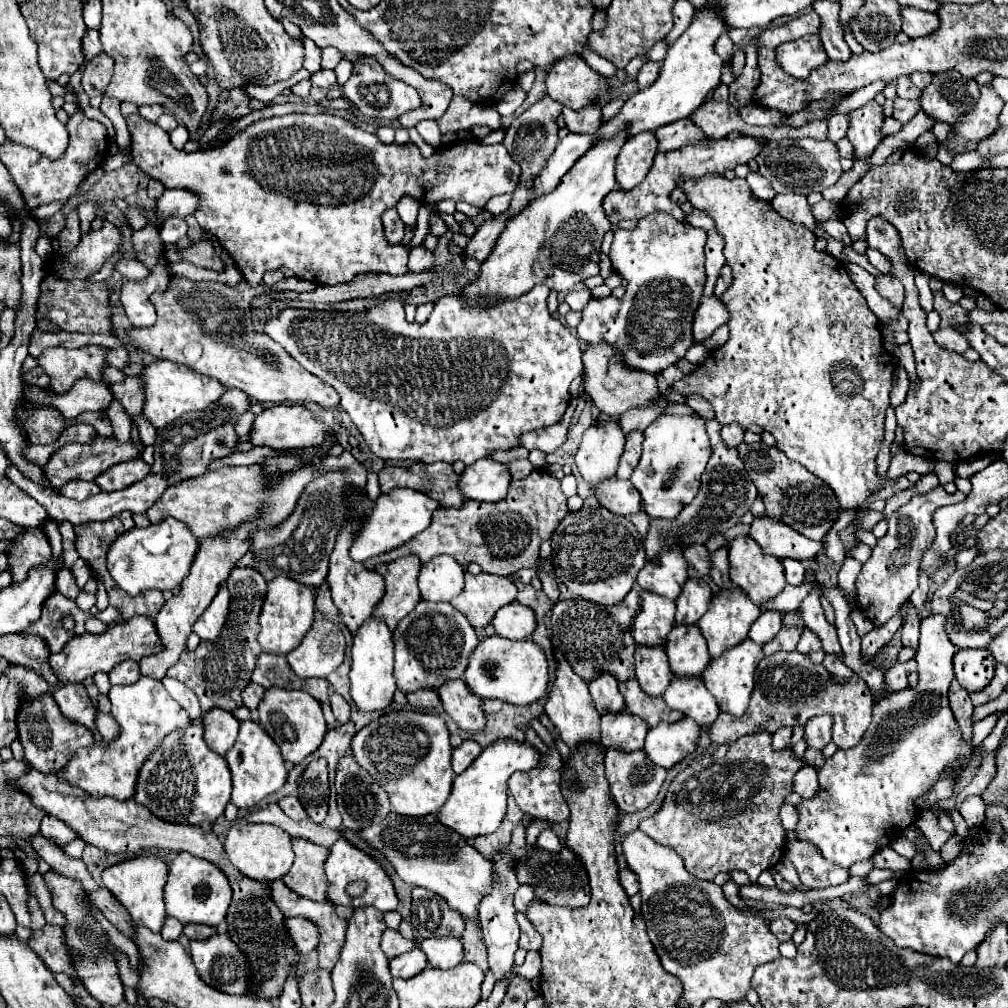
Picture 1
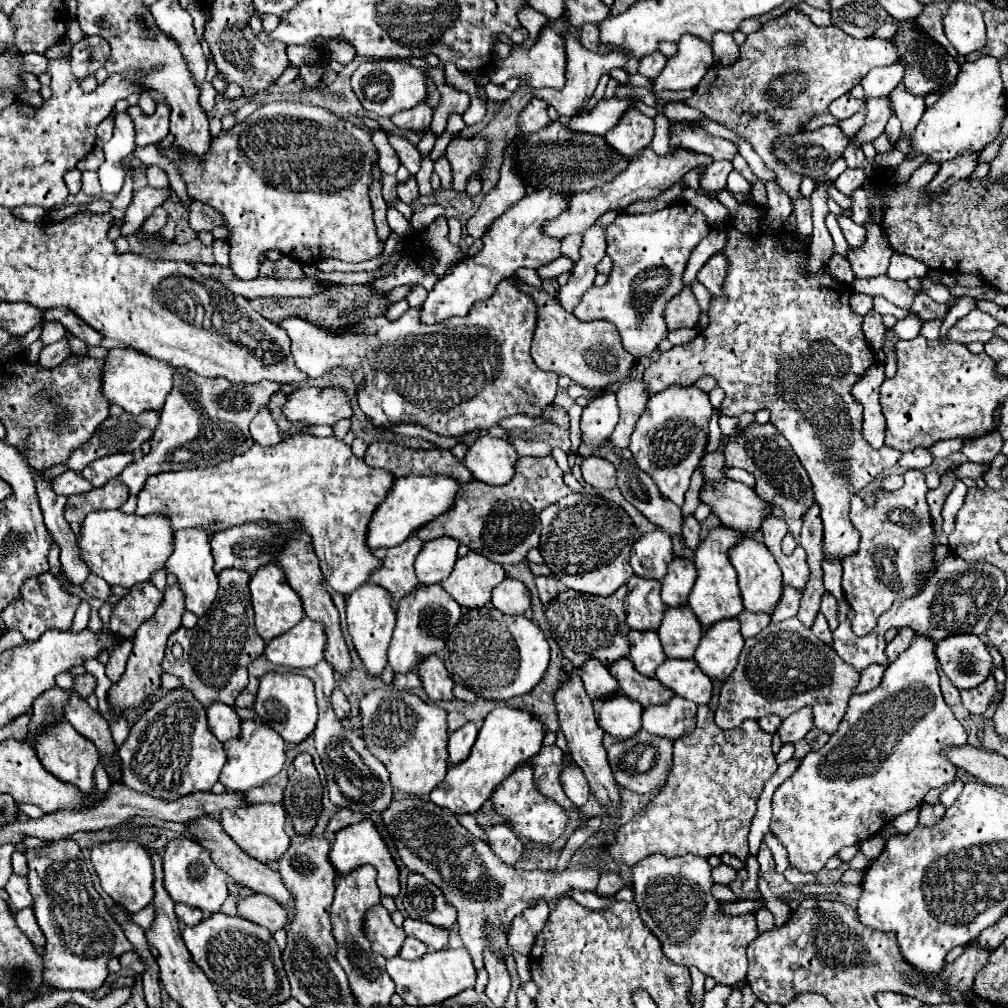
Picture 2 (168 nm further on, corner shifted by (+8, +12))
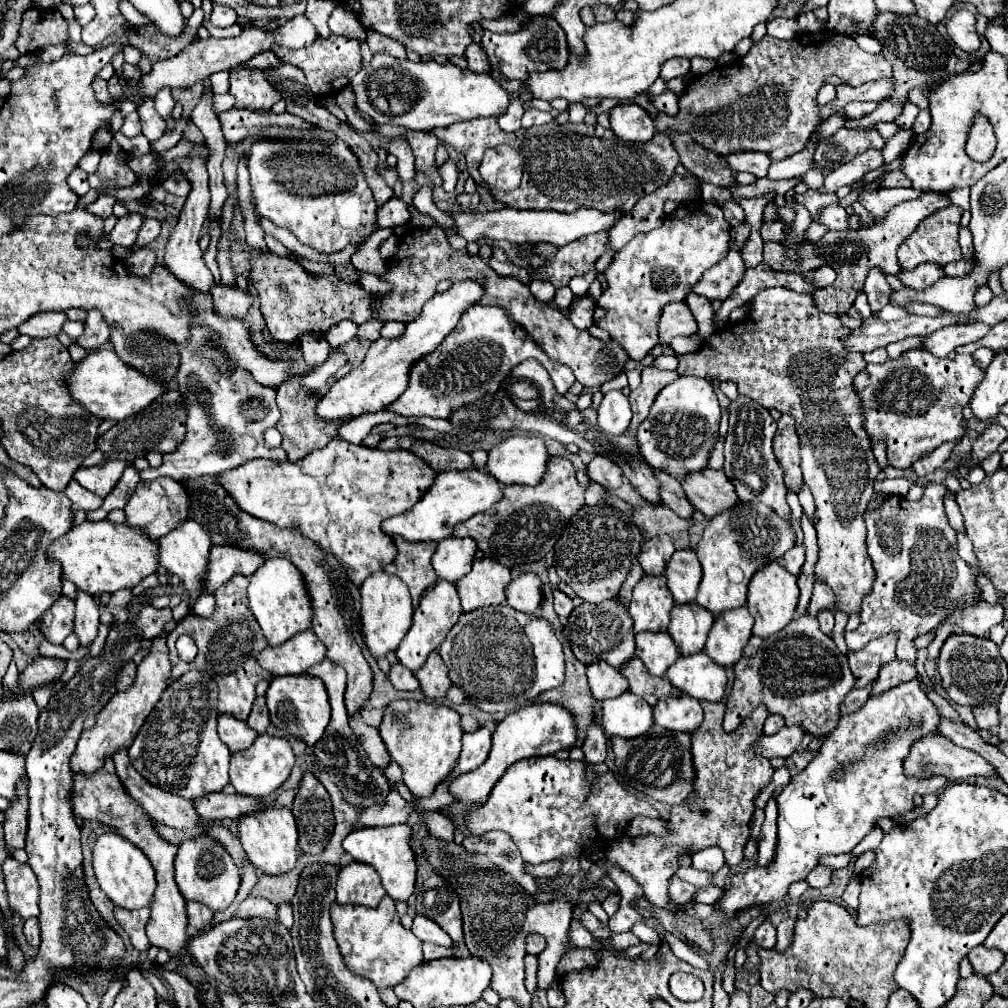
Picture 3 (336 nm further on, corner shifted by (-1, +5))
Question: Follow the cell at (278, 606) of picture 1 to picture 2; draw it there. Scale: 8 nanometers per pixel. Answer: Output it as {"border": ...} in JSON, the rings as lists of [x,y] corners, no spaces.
{"border":[[[268,563],[268,565],[260,567],[256,573],[252,573],[248,587],[250,587],[252,607],[254,607],[254,615],[256,615],[256,631],[264,641],[270,641],[270,639],[286,633],[304,617],[300,597],[288,585],[288,579],[284,577],[284,571],[278,567],[278,563]]]}

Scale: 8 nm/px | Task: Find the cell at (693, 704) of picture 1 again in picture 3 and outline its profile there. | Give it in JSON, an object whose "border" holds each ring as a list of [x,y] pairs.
{"border":[[[705,652],[681,656],[667,670],[667,678],[683,694],[709,702],[721,702],[727,686],[725,668],[717,666]]]}

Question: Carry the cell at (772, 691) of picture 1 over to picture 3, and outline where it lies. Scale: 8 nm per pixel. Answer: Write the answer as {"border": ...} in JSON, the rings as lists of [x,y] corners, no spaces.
{"border":[[[809,614],[795,616],[785,628],[781,628],[781,632],[765,638],[755,656],[751,656],[751,658],[743,656],[737,662],[733,690],[731,690],[729,700],[727,700],[723,730],[733,732],[735,728],[739,728],[739,724],[745,720],[745,716],[749,716],[749,712],[753,712],[753,708],[763,704],[769,710],[769,714],[781,714],[785,718],[787,726],[799,724],[809,734],[827,736],[829,732],[833,732],[833,728],[837,728],[837,724],[841,720],[839,708],[841,708],[845,696],[853,690],[853,686],[855,686],[855,678],[849,670],[847,656],[841,654],[835,648],[835,642],[819,630],[817,618],[813,618]]]}

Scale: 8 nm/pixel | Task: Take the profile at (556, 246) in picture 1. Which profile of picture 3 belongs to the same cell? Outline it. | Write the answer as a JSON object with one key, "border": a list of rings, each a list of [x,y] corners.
{"border":[[[465,280],[455,282],[447,292],[435,294],[425,306],[423,312],[407,324],[405,332],[399,338],[379,338],[371,344],[365,360],[351,370],[347,376],[337,380],[317,402],[317,416],[323,420],[345,420],[345,418],[359,418],[369,412],[379,412],[391,402],[395,402],[407,388],[409,370],[411,366],[425,354],[433,352],[443,338],[455,330],[461,316],[467,308],[475,306],[483,296],[483,290],[477,282]]]}

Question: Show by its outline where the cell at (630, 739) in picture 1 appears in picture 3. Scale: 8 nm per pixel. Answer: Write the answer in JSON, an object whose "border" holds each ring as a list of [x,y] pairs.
{"border":[[[631,692],[603,702],[603,728],[609,736],[637,738],[653,726],[653,708]]]}

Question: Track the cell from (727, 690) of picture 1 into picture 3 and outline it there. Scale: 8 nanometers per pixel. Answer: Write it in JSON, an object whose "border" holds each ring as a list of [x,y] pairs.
{"border":[[[747,608],[723,612],[709,632],[705,654],[723,668],[733,668],[743,656],[743,648],[751,638],[751,628],[753,618]]]}

